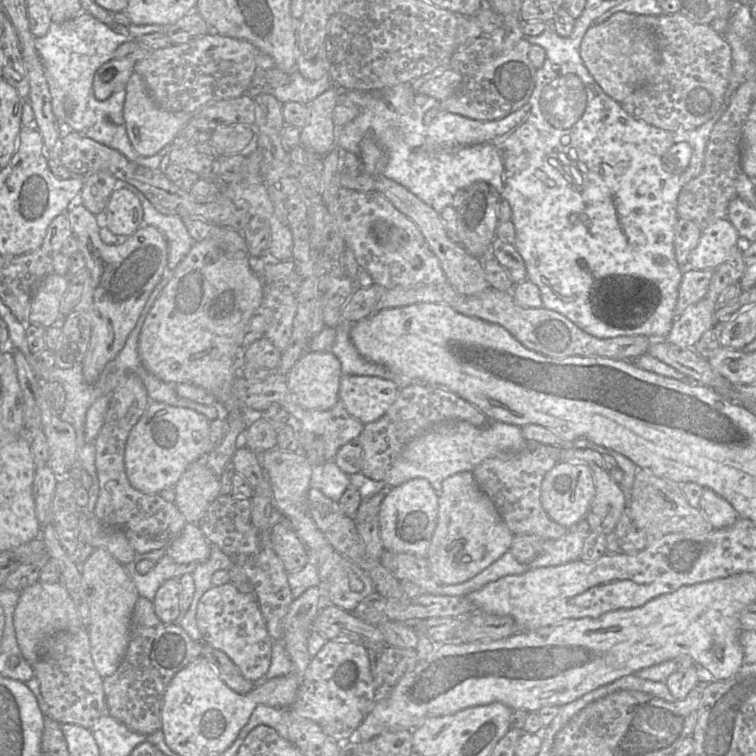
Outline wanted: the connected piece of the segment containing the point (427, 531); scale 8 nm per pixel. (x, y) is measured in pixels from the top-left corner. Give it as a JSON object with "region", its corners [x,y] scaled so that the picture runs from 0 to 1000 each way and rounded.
{"region":[[[561,632],[513,644],[501,676],[503,709],[509,728],[563,737],[579,681],[579,651]]]}

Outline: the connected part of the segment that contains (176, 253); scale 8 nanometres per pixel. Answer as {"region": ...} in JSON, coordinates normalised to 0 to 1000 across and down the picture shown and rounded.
{"region":[[[156,239],[153,250],[168,250],[177,255],[189,275],[190,298],[206,300],[217,311],[222,321],[221,356],[229,361],[259,321],[243,291],[234,286],[222,286],[209,280],[181,249],[167,241]]]}

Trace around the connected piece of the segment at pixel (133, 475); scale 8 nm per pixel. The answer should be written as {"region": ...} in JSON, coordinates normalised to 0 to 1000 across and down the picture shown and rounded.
{"region":[[[198,532],[167,586],[165,620],[172,640],[190,653],[230,646],[249,618],[275,601],[278,558],[257,542]]]}

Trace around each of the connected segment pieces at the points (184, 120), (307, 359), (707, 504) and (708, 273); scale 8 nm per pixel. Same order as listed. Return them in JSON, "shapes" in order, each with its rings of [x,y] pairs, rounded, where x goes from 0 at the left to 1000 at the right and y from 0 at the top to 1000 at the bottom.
{"shapes":[[[[176,95],[165,115],[163,153],[171,185],[181,202],[200,208],[225,190],[255,155],[249,148],[228,148],[213,144],[198,127],[188,101]]],[[[403,466],[378,496],[393,533],[403,541],[435,542],[448,530],[451,481],[437,466]]],[[[931,647],[925,675],[931,680],[944,700],[956,700],[970,694],[976,680],[970,669],[940,647]]],[[[914,353],[905,356],[892,407],[893,421],[934,393],[943,362],[944,357],[923,357]]]]}

